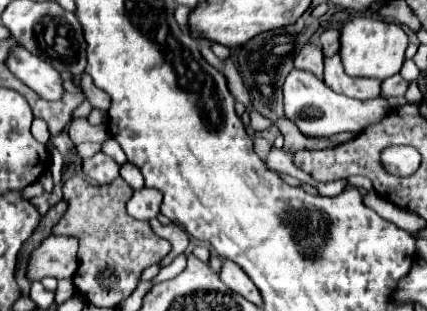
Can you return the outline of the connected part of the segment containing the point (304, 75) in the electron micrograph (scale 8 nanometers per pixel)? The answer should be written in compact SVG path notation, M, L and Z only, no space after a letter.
M293 69L285 83L283 83L283 97L285 97L285 117L289 117L303 135L311 137L331 137L343 131L361 133L369 123L377 123L385 111L391 111L387 99L377 97L369 99L369 103L361 103L361 99L349 99L345 95L335 93L329 89L321 79L317 79L313 73Z

